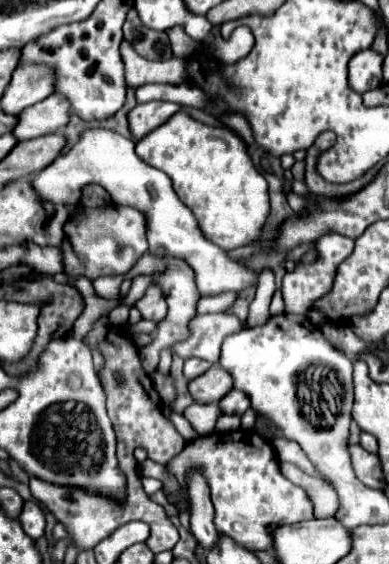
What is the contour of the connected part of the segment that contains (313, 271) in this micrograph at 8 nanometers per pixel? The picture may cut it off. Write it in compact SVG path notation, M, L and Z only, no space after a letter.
M326 234L316 242L316 250L320 254L318 262L298 264L296 270L288 272L282 280L282 298L284 298L286 314L298 314L298 316L308 316L310 314L314 300L318 300L320 296L324 296L332 288L336 268L354 250L354 240L346 238L346 236L340 236L340 234Z

